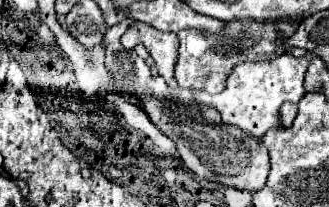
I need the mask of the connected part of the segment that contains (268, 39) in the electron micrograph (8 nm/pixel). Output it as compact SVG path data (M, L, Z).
M235 19L225 25L219 33L205 33L196 29L183 29L177 33L181 47L175 63L175 79L179 87L203 89L209 95L221 93L225 81L235 65L245 61L269 61L289 53L289 47L281 45L279 39L289 39L299 27L297 19L279 21L255 21L255 19Z

